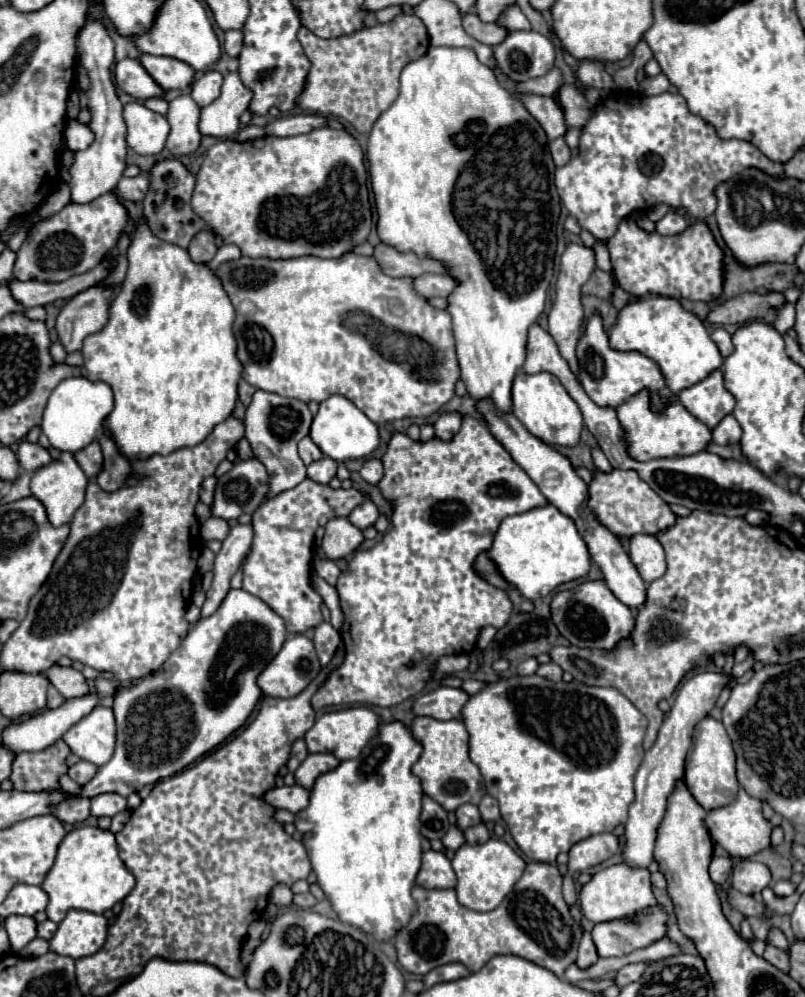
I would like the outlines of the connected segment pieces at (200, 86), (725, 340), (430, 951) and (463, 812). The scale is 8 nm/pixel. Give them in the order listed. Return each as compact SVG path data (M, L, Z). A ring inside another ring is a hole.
M207 70L193 82L191 98L203 108L221 94L221 84L223 84L223 76L215 70Z
M715 328L715 330L713 330L713 334L711 334L711 338L713 338L713 342L717 344L717 348L719 348L721 356L723 356L723 358L727 358L727 356L731 354L731 350L733 350L731 334L729 334L727 330L723 330L723 328Z
M527 864L513 894L505 896L505 902L493 912L481 914L461 906L453 888L427 890L415 886L413 898L419 910L393 940L401 966L411 974L425 976L429 970L449 962L461 962L471 972L477 972L497 954L515 954L561 978L565 968L577 958L581 928L571 918L569 906L563 900L561 874L555 864Z
M463 804L463 806L459 806L459 810L455 814L457 814L457 822L459 822L461 830L483 822L481 814L479 814L479 808L475 804Z

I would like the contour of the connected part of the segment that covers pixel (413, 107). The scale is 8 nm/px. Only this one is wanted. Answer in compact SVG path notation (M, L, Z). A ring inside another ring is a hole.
M431 46L423 56L405 64L399 76L399 96L395 102L377 118L367 142L367 160L371 174L371 188L377 202L377 234L383 244L395 246L397 250L415 250L415 254L431 254L431 258L439 258L447 262L449 276L459 282L459 286L451 292L449 314L453 316L453 334L457 342L457 358L461 366L461 380L467 386L469 396L479 400L489 400L495 410L501 414L511 412L511 386L515 374L521 370L525 362L525 334L529 326L537 320L545 306L545 294L553 276L553 256L555 256L555 226L559 218L559 196L555 190L553 174L555 164L549 154L549 140L541 124L527 112L519 98L513 98L495 78L493 70L481 64L475 56L473 48L449 48L449 46Z

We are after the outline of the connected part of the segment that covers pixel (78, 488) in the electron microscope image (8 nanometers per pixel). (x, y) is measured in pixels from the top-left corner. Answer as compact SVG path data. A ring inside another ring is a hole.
M59 454L49 464L41 466L39 470L35 470L35 474L31 478L31 492L47 508L47 516L49 516L51 524L53 526L61 526L61 524L69 524L73 514L75 514L75 510L83 504L87 482L89 480L83 474L83 470L79 470L79 464L75 462L73 454Z

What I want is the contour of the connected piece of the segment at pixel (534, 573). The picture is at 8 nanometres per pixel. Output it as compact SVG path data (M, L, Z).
M545 504L529 512L505 518L495 534L489 556L505 580L521 590L521 594L529 600L543 598L565 582L585 578L591 570L591 554L575 522L569 516L561 514L553 504Z

